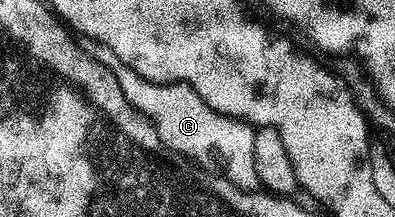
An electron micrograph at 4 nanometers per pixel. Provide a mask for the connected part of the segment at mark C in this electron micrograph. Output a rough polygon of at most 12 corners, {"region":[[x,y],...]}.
{"region":[[106,45],[86,50],[164,146],[244,191],[255,132],[186,83],[146,81]]}

